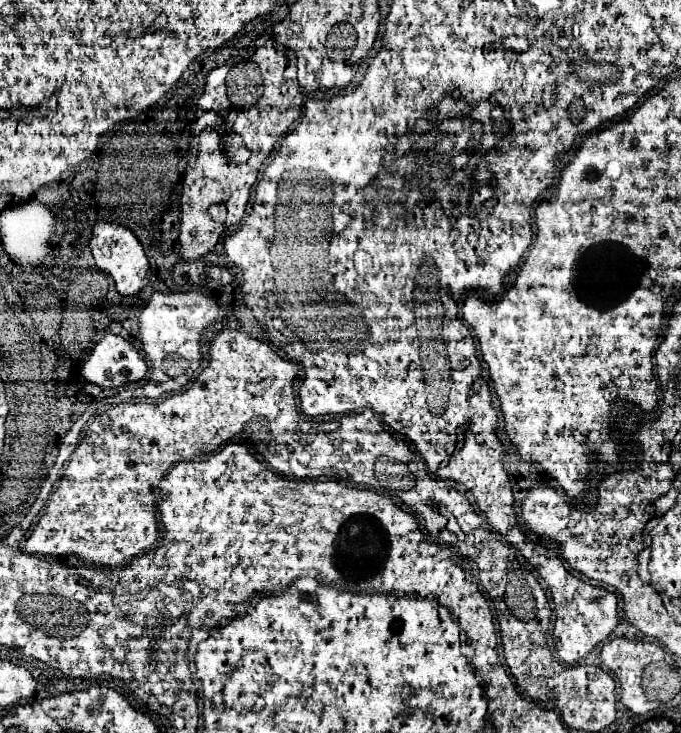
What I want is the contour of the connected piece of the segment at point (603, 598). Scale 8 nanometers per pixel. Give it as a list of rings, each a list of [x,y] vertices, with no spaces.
[[[553,557],[553,566],[545,566],[545,568],[543,568],[543,562],[537,564],[537,572],[549,587],[553,604],[555,604],[555,608],[553,608],[555,652],[563,662],[571,664],[571,662],[577,662],[579,658],[583,658],[587,652],[591,652],[595,648],[595,644],[599,644],[601,640],[607,638],[607,634],[613,632],[613,628],[619,622],[617,596],[605,588],[597,588],[597,586],[591,586],[591,584],[575,578],[564,566],[561,566],[560,562],[557,562],[557,559]]]

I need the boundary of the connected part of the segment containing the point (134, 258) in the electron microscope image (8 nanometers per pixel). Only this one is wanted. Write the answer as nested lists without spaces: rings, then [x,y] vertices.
[[[97,218],[95,224],[91,226],[91,240],[89,240],[91,254],[95,258],[95,264],[99,270],[107,272],[113,276],[115,286],[121,294],[137,294],[149,284],[149,262],[147,256],[137,240],[137,236],[125,228],[123,224],[117,224],[107,218]]]

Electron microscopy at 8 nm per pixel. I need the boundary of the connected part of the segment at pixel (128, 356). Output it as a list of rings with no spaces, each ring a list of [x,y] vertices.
[[[105,334],[93,354],[79,364],[83,378],[97,386],[123,386],[145,378],[147,364],[141,354],[121,336]]]

